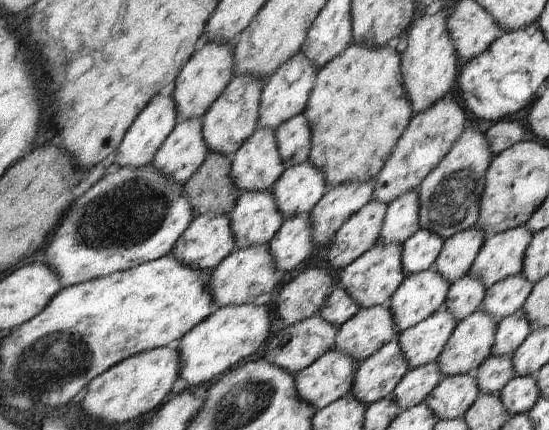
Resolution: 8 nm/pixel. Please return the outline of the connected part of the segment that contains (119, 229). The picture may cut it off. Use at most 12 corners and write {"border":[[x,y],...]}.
{"border":[[153,163],[70,206],[44,264],[64,287],[170,254],[183,185]]}

